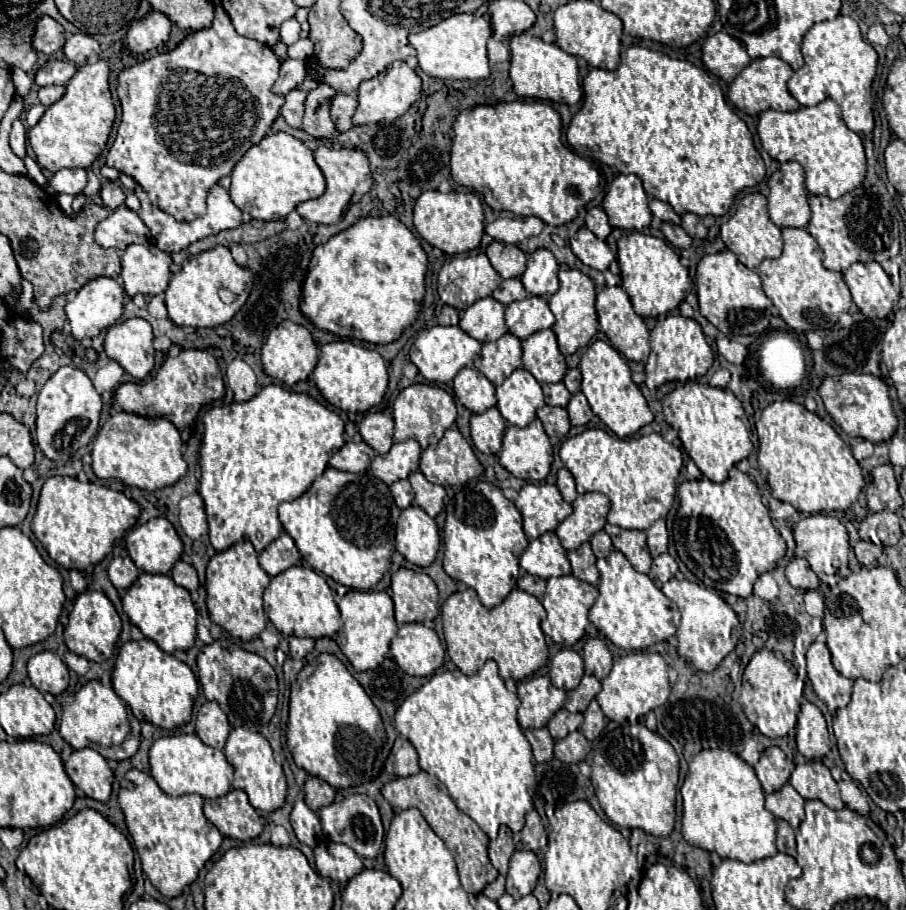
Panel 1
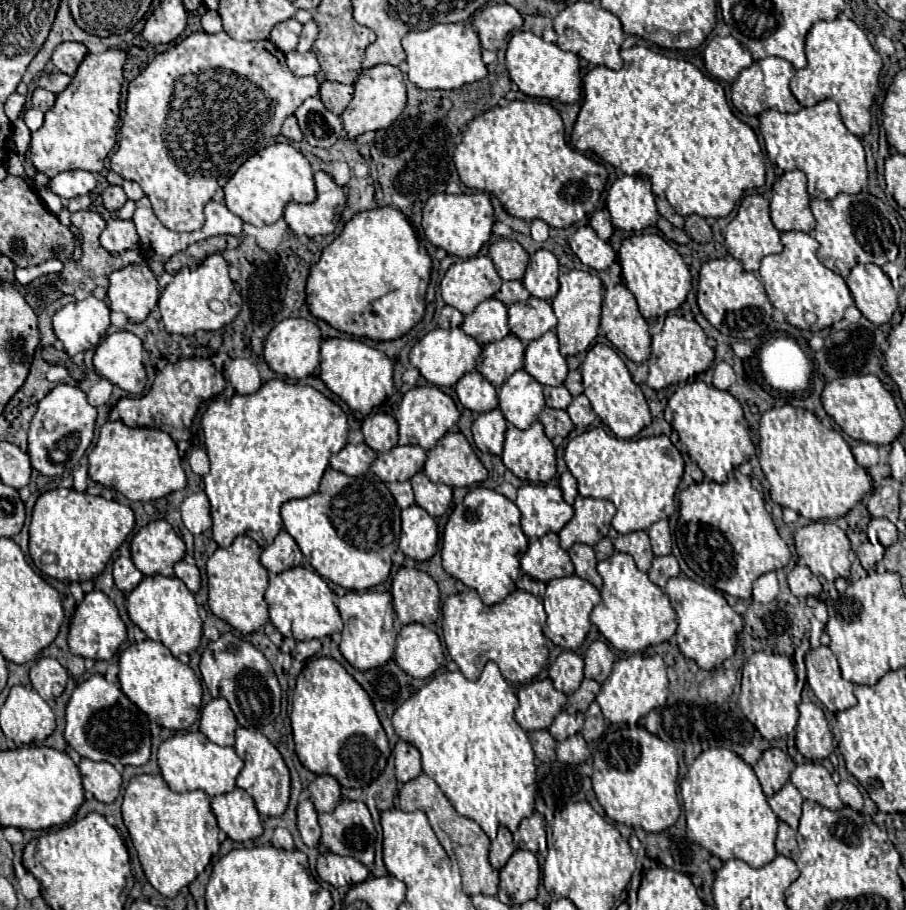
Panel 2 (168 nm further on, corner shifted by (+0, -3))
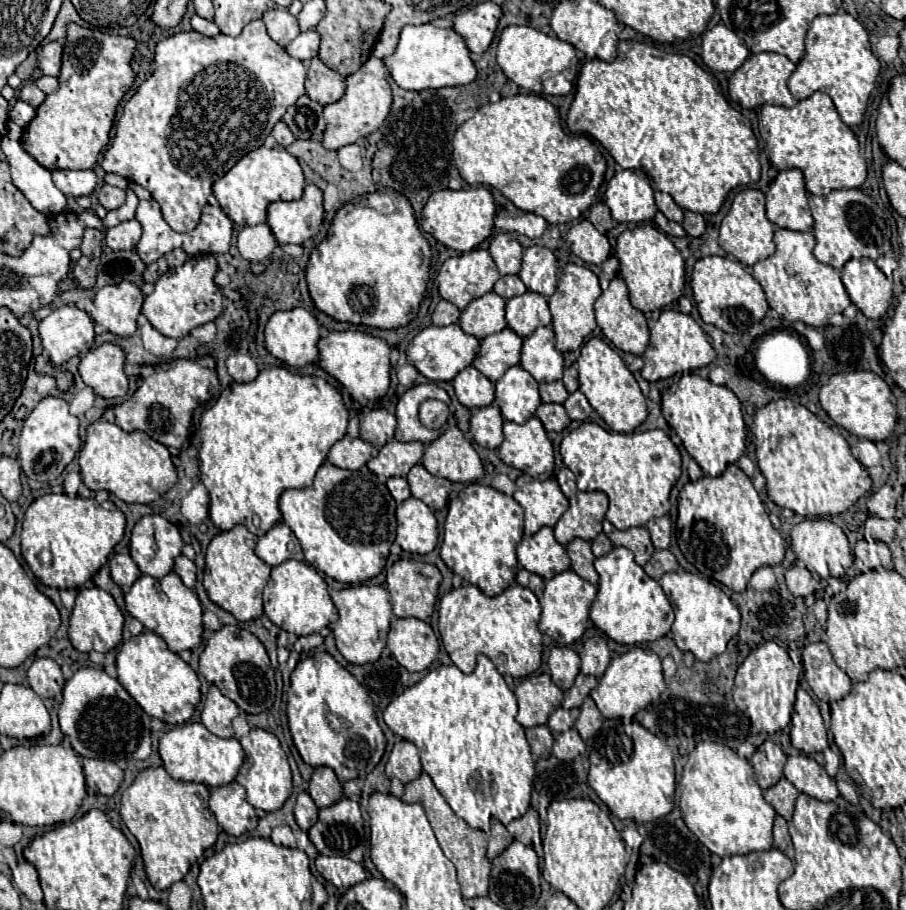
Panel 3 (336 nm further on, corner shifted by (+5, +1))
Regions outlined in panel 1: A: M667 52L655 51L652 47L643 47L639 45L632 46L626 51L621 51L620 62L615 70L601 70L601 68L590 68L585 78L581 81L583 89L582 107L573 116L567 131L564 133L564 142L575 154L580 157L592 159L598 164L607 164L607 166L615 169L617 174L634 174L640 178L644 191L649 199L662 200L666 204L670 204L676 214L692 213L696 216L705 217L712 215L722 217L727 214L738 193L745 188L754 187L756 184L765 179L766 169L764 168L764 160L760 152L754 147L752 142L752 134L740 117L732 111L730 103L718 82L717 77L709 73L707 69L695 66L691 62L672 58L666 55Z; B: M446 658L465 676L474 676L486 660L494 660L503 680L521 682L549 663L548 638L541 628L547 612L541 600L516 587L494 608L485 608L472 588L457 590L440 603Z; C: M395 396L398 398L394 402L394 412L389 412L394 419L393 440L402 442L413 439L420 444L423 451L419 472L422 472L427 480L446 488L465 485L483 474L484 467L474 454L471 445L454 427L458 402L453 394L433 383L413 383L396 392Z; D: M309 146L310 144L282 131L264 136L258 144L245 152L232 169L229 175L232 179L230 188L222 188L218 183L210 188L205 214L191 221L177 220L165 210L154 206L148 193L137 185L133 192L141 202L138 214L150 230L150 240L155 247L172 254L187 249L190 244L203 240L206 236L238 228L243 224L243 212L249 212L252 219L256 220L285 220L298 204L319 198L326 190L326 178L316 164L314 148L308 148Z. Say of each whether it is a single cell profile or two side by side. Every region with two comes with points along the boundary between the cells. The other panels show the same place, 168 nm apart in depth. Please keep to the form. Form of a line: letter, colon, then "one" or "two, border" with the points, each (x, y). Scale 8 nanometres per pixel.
A: one
B: one
C: two, border (454, 427), (448, 428), (437, 442), (430, 443), (423, 449)
D: two, border (229, 188), (229, 196), (243, 211)

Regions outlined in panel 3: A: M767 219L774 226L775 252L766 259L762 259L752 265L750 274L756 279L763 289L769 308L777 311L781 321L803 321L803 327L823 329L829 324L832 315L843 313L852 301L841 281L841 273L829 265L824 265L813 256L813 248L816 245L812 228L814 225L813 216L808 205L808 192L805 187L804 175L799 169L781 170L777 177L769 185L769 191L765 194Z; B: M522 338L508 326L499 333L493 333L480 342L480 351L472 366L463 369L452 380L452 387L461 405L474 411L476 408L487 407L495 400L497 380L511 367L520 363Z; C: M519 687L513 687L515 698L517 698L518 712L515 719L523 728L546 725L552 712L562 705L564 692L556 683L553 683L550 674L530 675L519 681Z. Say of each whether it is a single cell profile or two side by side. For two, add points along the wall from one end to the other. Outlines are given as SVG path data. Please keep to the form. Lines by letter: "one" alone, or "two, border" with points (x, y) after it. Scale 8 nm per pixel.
A: two, border (774, 226), (793, 229), (811, 231)
B: two, border (472, 366), (484, 374), (495, 384)
C: one

